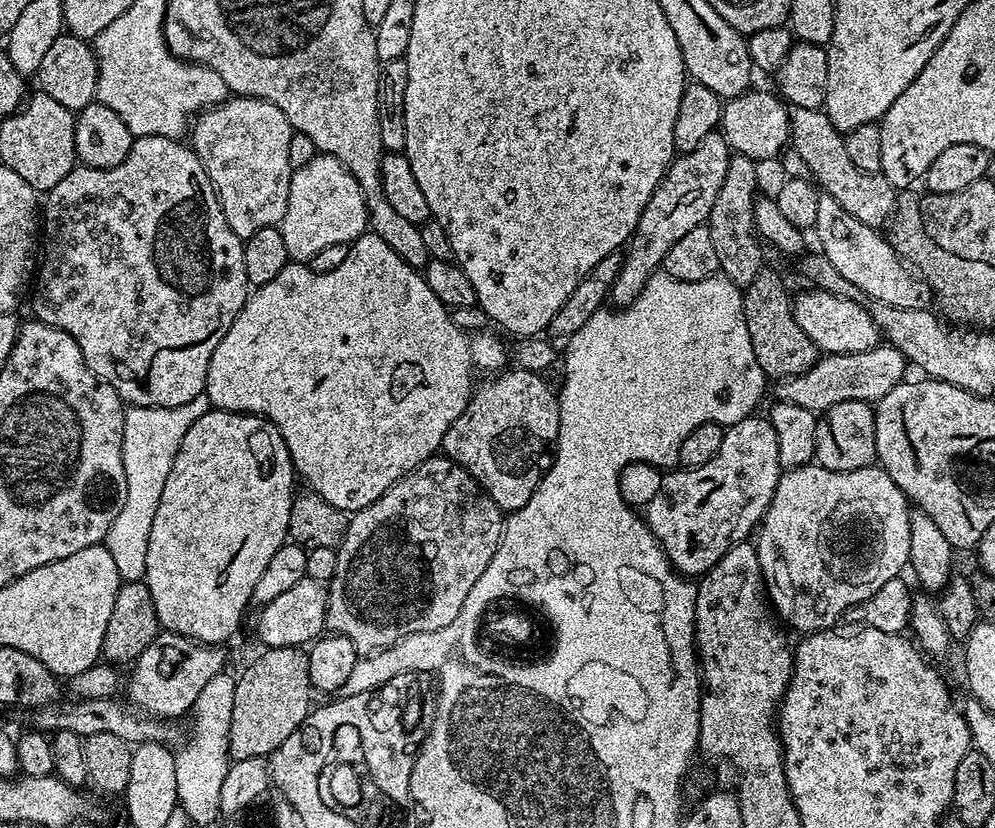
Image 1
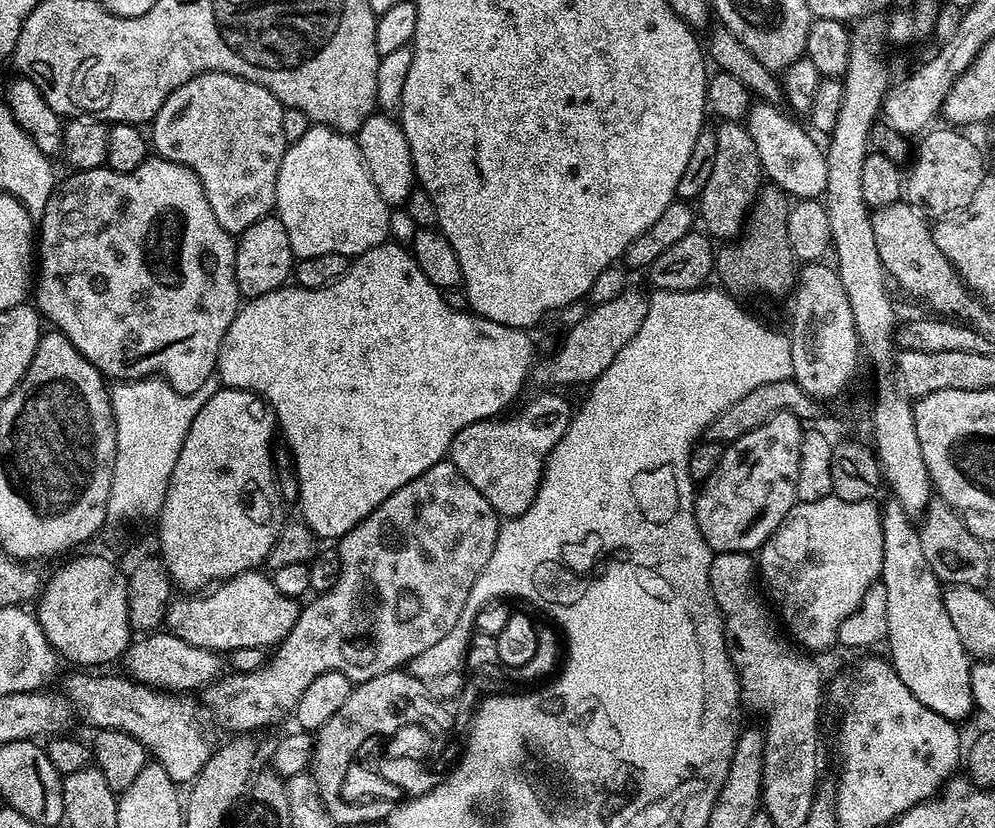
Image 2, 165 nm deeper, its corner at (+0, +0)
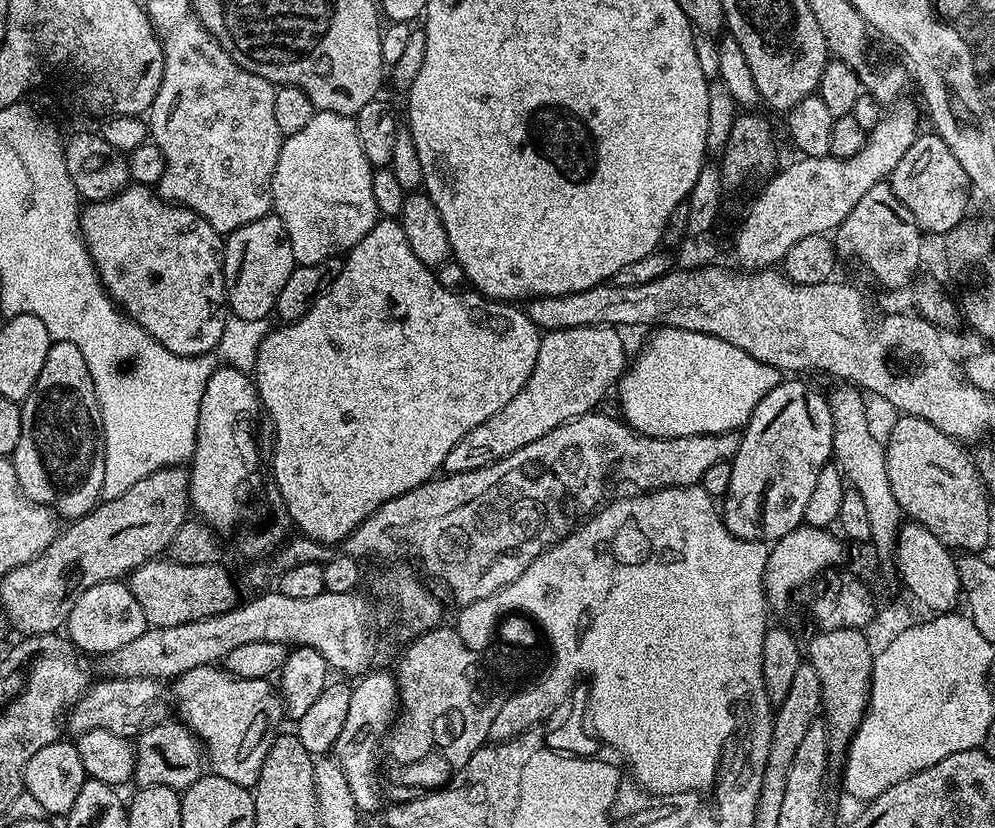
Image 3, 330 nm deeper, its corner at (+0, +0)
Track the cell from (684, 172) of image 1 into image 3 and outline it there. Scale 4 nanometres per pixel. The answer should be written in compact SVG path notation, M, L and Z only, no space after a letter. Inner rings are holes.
M606 324L544 332L534 370L530 370L530 378L522 390L518 390L502 410L463 436L444 459L443 471L454 474L482 469L537 441L560 424L593 411L626 371L624 340L620 332L619 327Z

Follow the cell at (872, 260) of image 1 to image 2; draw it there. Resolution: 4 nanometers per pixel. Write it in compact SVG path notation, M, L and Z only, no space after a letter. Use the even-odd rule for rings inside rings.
M756 102L749 107L746 117L746 127L750 138L754 138L754 150L758 150L760 166L765 177L769 176L771 183L780 188L785 194L800 192L801 197L816 198L826 190L826 152L823 147L816 145L817 137L803 123L799 124L791 115L783 116L781 109L774 104Z

